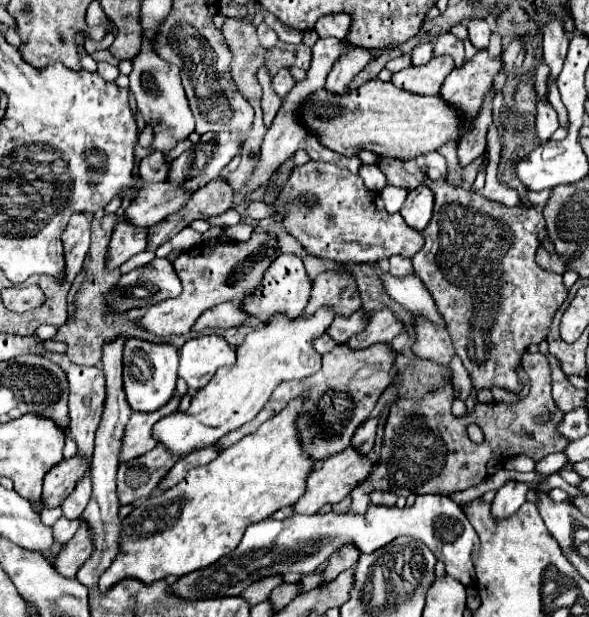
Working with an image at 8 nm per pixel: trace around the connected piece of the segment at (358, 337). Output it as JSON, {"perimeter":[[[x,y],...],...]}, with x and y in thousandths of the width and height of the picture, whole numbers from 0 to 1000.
{"perimeter":[[[659,501],[635,504],[625,514],[625,527],[618,530],[618,536],[598,543],[587,553],[587,559],[594,566],[621,566],[635,556],[662,556],[666,546],[672,546],[683,536],[686,536],[686,527],[666,511],[666,504]]]}

